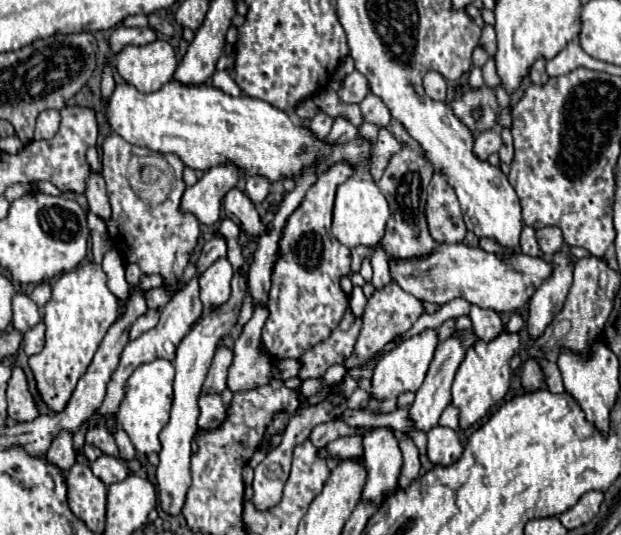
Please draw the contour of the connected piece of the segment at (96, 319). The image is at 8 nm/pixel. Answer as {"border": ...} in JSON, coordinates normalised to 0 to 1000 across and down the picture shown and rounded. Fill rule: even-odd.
{"border":[[[155,492],[122,499],[84,529],[84,555],[71,570],[74,645],[68,660],[48,667],[58,723],[84,768],[106,761],[122,712],[135,701],[171,619],[190,596],[190,570],[190,555],[174,540],[171,514]]]}

